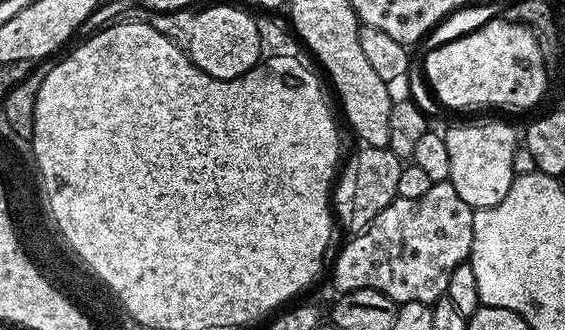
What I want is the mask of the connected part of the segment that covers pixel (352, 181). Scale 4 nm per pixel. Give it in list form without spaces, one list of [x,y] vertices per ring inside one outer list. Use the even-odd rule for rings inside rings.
[[[369,146],[367,149],[345,159],[340,173],[336,178],[336,193],[332,198],[332,210],[336,215],[336,222],[347,230],[347,235],[353,236],[369,228],[372,220],[388,208],[398,197],[396,184],[400,181],[400,172],[404,165],[403,159],[398,158],[388,148]]]

